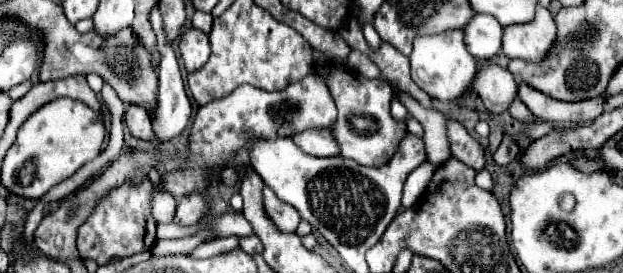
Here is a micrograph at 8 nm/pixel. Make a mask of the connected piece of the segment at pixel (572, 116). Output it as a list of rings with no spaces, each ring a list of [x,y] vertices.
[[[519,83],[517,95],[529,107],[529,111],[537,115],[541,121],[551,121],[559,125],[589,123],[595,117],[599,117],[605,109],[603,99],[591,99],[591,101],[579,101],[579,103],[555,101],[545,93],[539,93],[537,89],[527,87],[527,83]]]

